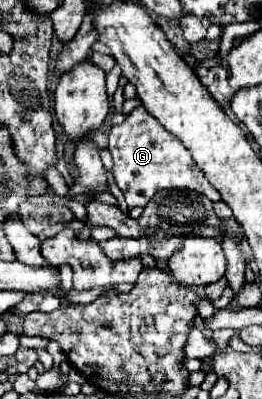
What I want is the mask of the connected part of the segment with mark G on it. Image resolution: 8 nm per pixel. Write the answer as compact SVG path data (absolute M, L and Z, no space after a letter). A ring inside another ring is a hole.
M144 106L134 108L122 124L112 126L108 150L114 158L114 182L124 192L126 204L130 208L146 206L150 198L162 190L192 190L204 194L212 202L220 200L218 190L206 180L204 172L200 172L184 144L176 136L168 134Z

